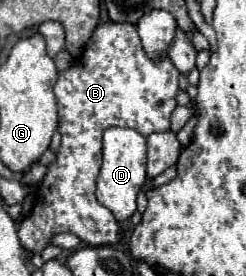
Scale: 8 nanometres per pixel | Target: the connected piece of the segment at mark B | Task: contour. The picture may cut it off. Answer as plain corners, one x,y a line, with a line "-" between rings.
105,23
99,25
89,39
81,59
73,63
67,71
59,73
55,83
55,95
59,101
59,131
61,131
61,147
57,153
57,161
49,165
45,179
39,185
39,197
35,203
35,211
29,213
19,223
19,239
27,255
41,253
53,235
59,233
75,233
87,245
113,245
123,239
123,229
113,213
103,207
95,197
95,179
101,167
101,137
107,127
131,127
141,135
149,137
151,133
169,131
171,113
177,107
177,91
179,91
179,71
173,67
169,57
163,61
151,61
141,43
137,29
127,23

